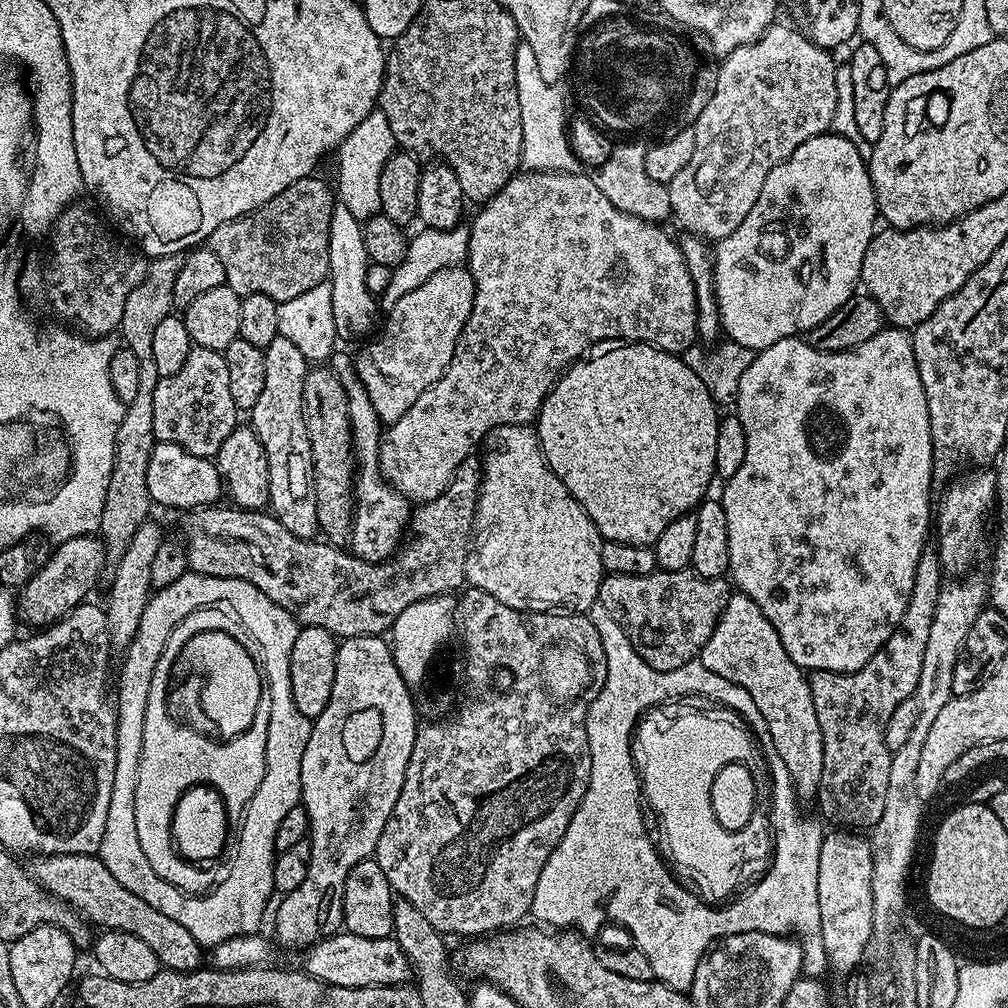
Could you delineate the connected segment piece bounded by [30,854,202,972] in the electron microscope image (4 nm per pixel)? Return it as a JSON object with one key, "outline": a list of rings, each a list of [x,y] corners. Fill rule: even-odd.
{"outline":[[[58,854],[57,856],[31,857],[30,871],[42,887],[58,899],[65,900],[69,906],[75,908],[89,925],[100,930],[125,932],[134,934],[134,938],[142,938],[154,954],[158,954],[161,965],[169,972],[192,972],[201,967],[200,952],[202,945],[182,926],[169,918],[167,914],[158,914],[154,906],[149,906],[138,894],[126,890],[110,870],[100,861],[99,855],[93,854]]]}

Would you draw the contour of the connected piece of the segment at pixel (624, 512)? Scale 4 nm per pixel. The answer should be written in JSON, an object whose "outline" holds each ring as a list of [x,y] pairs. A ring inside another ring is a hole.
{"outline":[[[624,342],[609,348],[612,349],[602,353],[601,356],[589,355],[587,358],[577,360],[560,375],[556,385],[550,389],[542,402],[540,415],[534,421],[536,437],[540,440],[540,449],[544,452],[550,470],[554,470],[562,486],[566,486],[566,490],[570,490],[570,494],[580,503],[582,510],[586,510],[586,514],[592,519],[604,540],[651,546],[656,543],[658,534],[662,534],[662,530],[666,530],[666,526],[674,522],[674,518],[689,515],[699,508],[701,500],[709,495],[708,487],[716,476],[714,450],[718,446],[718,426],[722,416],[721,413],[716,413],[718,405],[712,399],[711,392],[702,378],[679,355],[663,352],[652,348],[649,344],[639,342]]]}

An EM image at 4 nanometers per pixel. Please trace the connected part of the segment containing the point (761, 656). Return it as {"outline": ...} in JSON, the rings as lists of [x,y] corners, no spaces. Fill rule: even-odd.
{"outline":[[[736,590],[729,595],[726,606],[714,626],[714,632],[702,646],[698,657],[700,664],[706,666],[721,678],[730,678],[758,705],[762,719],[766,722],[766,730],[770,730],[770,742],[774,742],[774,750],[778,758],[782,758],[782,766],[786,766],[786,774],[790,774],[792,784],[796,788],[796,795],[801,801],[817,799],[820,783],[822,782],[822,726],[818,726],[818,714],[814,710],[814,698],[810,694],[808,676],[805,669],[800,668],[786,654],[786,646],[782,646],[782,638],[778,638],[778,630],[770,626],[770,618],[758,610],[758,602],[750,598],[745,592]]]}

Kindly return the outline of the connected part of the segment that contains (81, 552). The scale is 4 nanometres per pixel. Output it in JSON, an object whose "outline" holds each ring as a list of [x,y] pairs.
{"outline":[[[99,535],[79,536],[64,540],[51,549],[46,566],[30,578],[18,592],[18,616],[21,621],[32,626],[54,624],[67,616],[72,609],[85,603],[92,587],[100,580],[100,574],[106,569],[104,541]]]}

